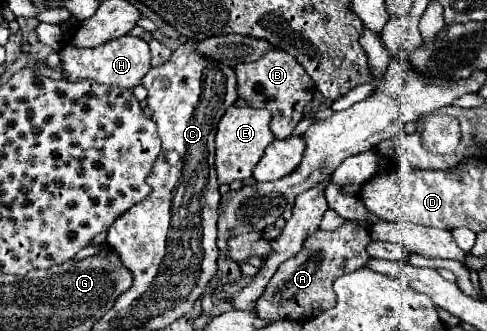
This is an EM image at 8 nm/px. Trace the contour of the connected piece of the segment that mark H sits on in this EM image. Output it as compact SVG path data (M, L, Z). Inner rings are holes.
M73 35L63 43L61 51L61 71L67 81L85 81L85 79L95 79L101 85L107 87L121 87L133 91L137 85L141 85L141 79L149 73L151 69L151 49L149 43L141 37L125 35L115 41L107 41L97 47L77 47L73 45Z

